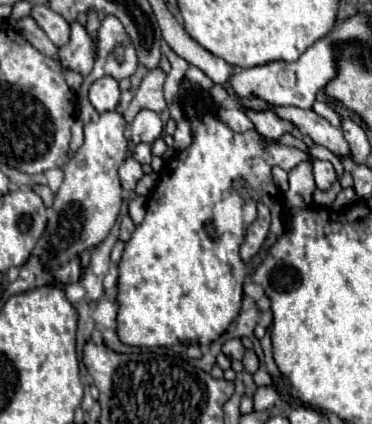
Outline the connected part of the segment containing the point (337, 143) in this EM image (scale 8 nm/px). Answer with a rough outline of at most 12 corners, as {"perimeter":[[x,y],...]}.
{"perimeter":[[257,97],[239,103],[247,109],[273,109],[293,121],[317,145],[337,157],[351,157],[341,129],[315,111],[273,107]]}

